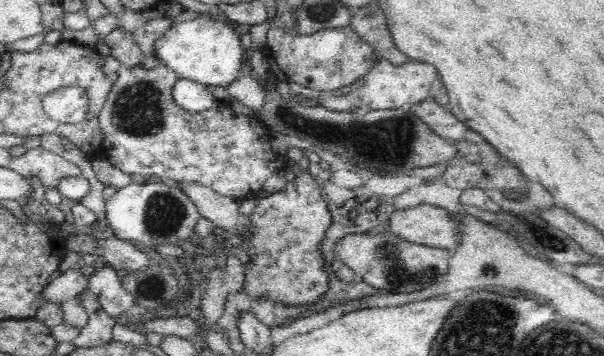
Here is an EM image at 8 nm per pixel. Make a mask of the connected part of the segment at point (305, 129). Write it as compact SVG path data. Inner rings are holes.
M265 90L265 103L256 116L272 134L278 132L297 136L321 149L331 151L344 161L359 159L363 151L363 163L367 167L379 167L381 163L381 171L395 171L405 163L411 163L413 167L446 164L458 152L454 141L435 134L409 108L338 112L314 102L285 101L279 93Z

